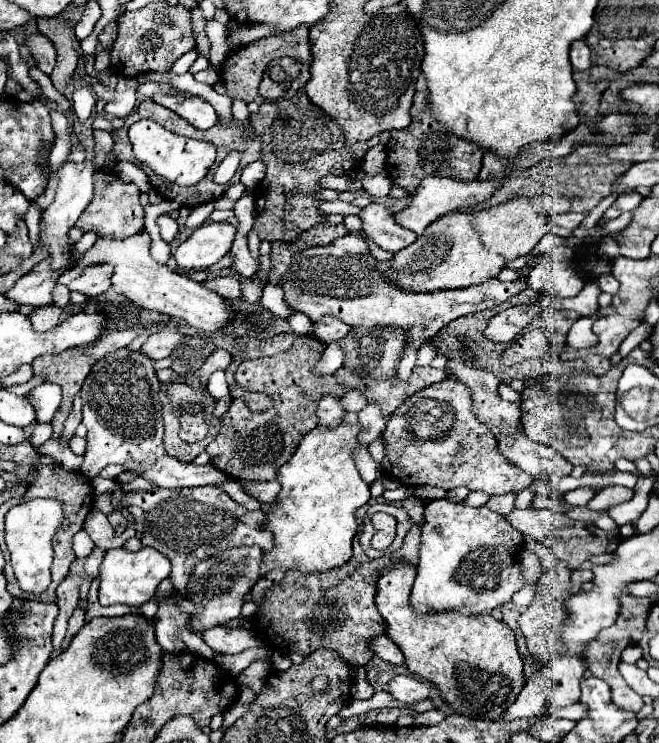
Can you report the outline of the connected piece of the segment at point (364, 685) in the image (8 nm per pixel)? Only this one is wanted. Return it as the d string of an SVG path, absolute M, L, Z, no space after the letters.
M351 667L353 673L353 685L351 685L351 695L353 699L369 699L375 689L365 681L365 667Z

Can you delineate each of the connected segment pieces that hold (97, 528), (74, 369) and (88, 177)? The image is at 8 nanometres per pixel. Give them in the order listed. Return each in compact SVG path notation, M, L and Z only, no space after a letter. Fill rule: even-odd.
M93 507L93 511L87 515L87 519L85 519L85 529L87 529L87 533L91 535L93 543L95 543L97 547L105 549L105 551L107 551L107 549L113 549L113 547L123 547L125 541L131 539L131 537L135 537L135 533L137 533L137 531L135 531L135 525L129 523L127 529L125 529L121 535L115 535L111 523L107 521L107 517L105 517L97 507Z
M71 347L57 355L41 355L33 361L33 375L47 383L57 383L63 389L63 401L53 417L53 437L59 437L63 423L71 413L73 399L81 391L85 377L89 375L95 361L85 353L85 347Z
M93 159L83 161L83 163L65 163L61 167L59 187L57 187L57 193L55 193L55 201L43 213L41 239L39 239L41 245L49 247L49 255L53 257L53 267L65 267L65 263L67 263L67 253L69 253L69 247L71 247L67 231L75 225L79 213L93 199L93 175L95 175L95 161Z

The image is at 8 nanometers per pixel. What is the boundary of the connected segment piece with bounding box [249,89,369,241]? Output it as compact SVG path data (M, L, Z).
M299 89L295 97L291 99L279 99L275 103L265 101L257 113L253 113L249 117L251 127L261 135L263 139L263 153L261 153L261 161L267 165L267 175L265 179L259 183L259 189L255 189L255 197L257 197L257 219L255 219L255 229L259 231L261 239L267 241L293 241L297 235L295 233L283 233L285 229L285 221L289 221L299 233L311 229L313 225L319 225L325 217L323 211L319 211L317 201L311 209L303 209L301 205L301 215L281 215L281 205L285 203L285 197L289 191L299 189L299 191L321 191L323 187L319 185L319 179L323 179L325 175L351 175L359 163L363 161L369 145L367 141L359 141L353 145L345 143L345 131L339 125L337 119L333 119L331 115L327 115L323 109L319 109L305 93L305 89Z

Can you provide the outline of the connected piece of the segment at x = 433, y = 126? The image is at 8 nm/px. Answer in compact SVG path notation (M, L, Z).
M417 91L417 95L413 97L411 117L413 117L411 125L401 131L393 131L391 139L387 143L385 171L389 173L393 183L401 185L405 191L409 191L413 195L417 191L419 183L429 175L453 177L453 179L461 179L461 181L471 181L479 175L483 149L477 143L471 143L467 139L457 137L447 127L437 123L433 119L431 107L427 103L425 91Z

